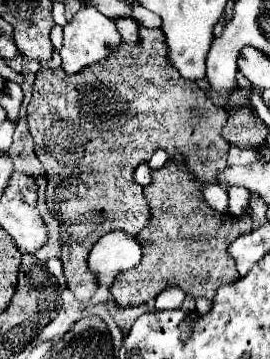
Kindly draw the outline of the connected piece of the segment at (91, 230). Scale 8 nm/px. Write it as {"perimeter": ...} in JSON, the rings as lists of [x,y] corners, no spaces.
{"perimeter":[[[139,29],[139,43],[121,43],[107,59],[83,67],[75,75],[67,75],[63,69],[41,67],[35,75],[33,99],[27,107],[27,123],[35,141],[35,153],[47,171],[47,203],[57,211],[61,221],[63,243],[83,243],[83,263],[75,263],[75,275],[71,277],[71,291],[79,301],[89,301],[97,291],[97,277],[87,267],[91,247],[113,229],[137,235],[151,215],[149,205],[143,199],[143,187],[135,181],[133,171],[147,161],[157,149],[167,151],[169,159],[177,153],[185,157],[189,171],[201,181],[217,185],[217,175],[227,167],[229,143],[221,137],[221,129],[227,123],[227,113],[217,109],[205,91],[191,83],[167,63],[167,43],[161,29]]]}

